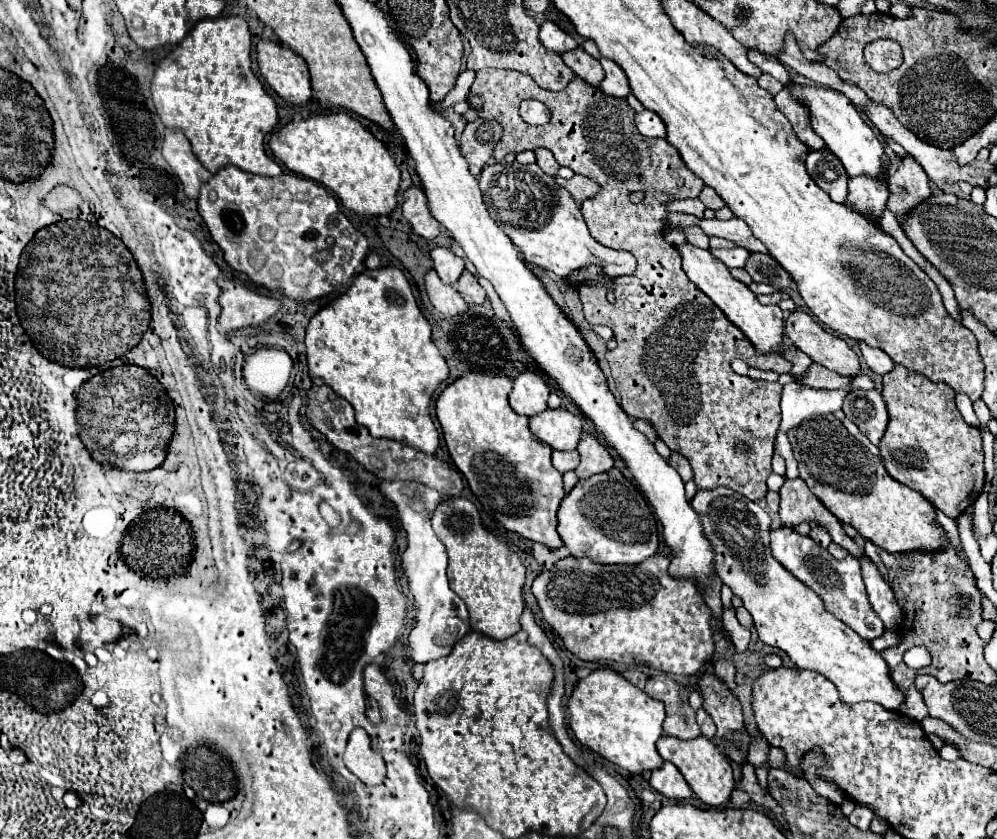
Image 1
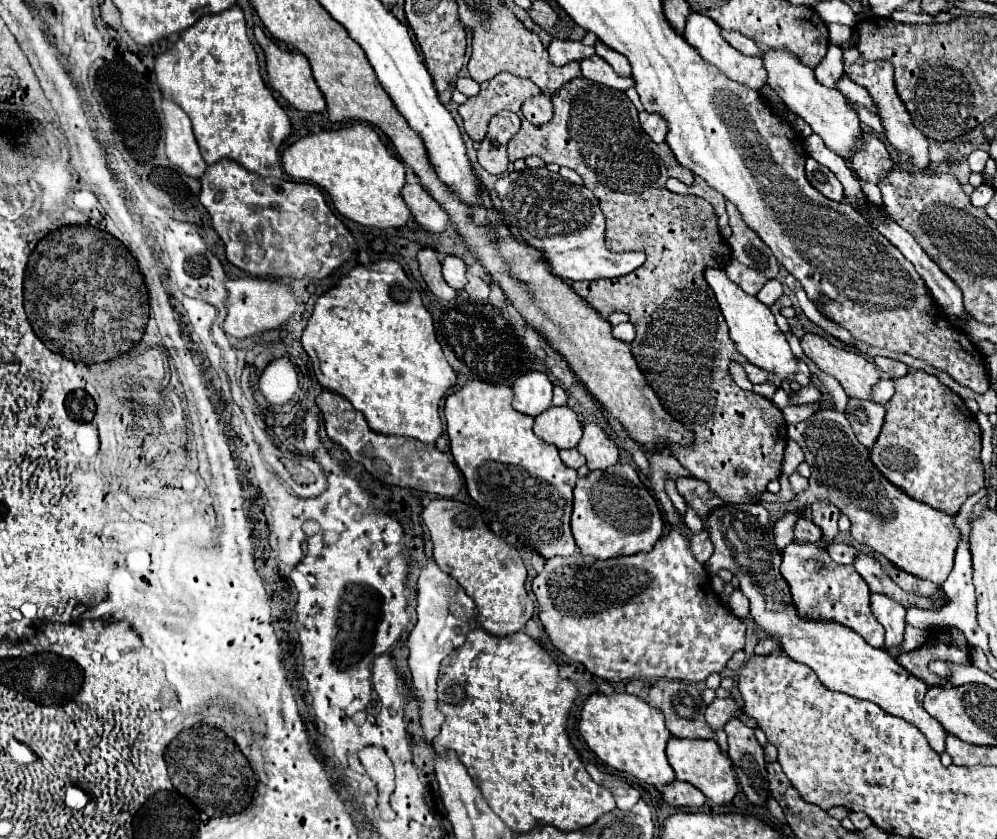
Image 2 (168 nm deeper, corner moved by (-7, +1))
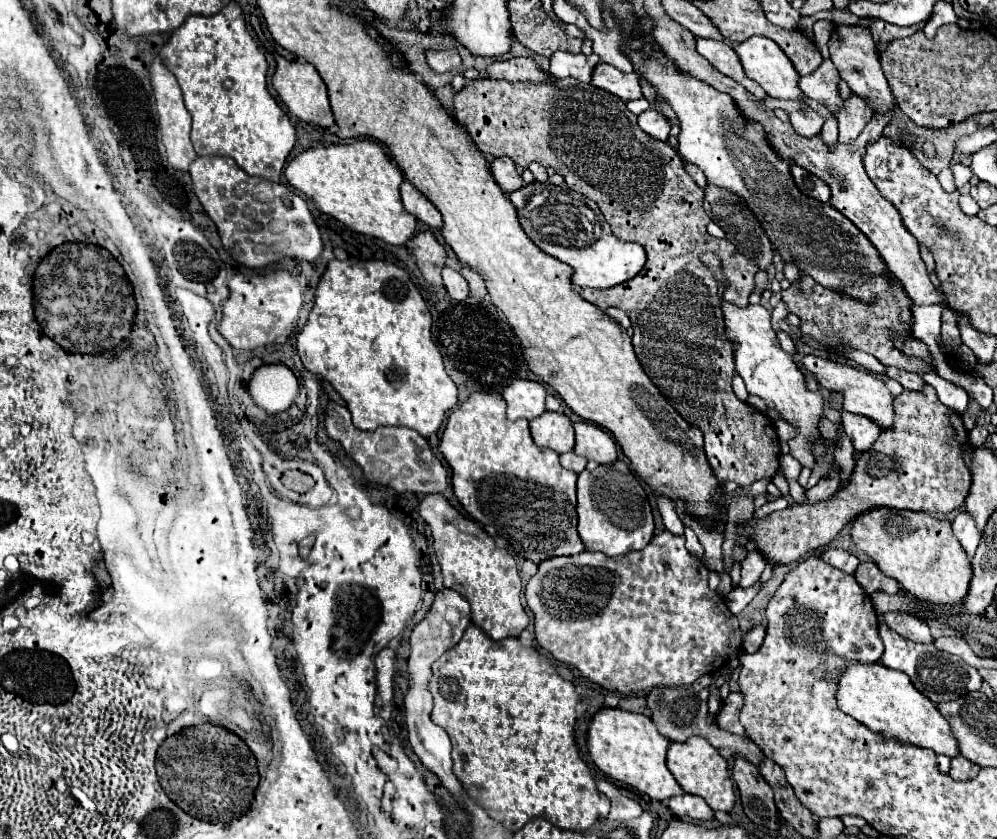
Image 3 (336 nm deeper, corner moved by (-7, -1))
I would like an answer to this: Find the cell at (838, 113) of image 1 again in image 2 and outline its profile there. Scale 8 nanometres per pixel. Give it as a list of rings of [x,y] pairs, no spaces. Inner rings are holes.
[[[767,50],[763,56],[763,64],[769,76],[769,86],[781,96],[781,100],[787,104],[789,110],[793,110],[797,116],[801,116],[815,134],[819,134],[827,148],[831,148],[841,158],[851,160],[853,148],[859,148],[863,140],[861,120],[851,106],[847,98],[837,88],[827,88],[821,82],[815,80],[815,74],[809,66],[801,64],[799,58],[795,58],[789,52],[783,50]]]

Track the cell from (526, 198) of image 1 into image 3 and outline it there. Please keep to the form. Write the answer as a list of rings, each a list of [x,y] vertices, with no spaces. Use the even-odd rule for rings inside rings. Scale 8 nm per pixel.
[[[533,182],[529,186],[523,186],[523,188],[515,190],[515,192],[511,192],[509,200],[517,208],[519,222],[523,226],[525,234],[543,252],[547,252],[553,258],[569,264],[575,270],[573,284],[579,286],[579,288],[597,288],[597,290],[613,288],[617,284],[623,284],[623,282],[631,280],[633,276],[637,276],[641,272],[641,268],[645,266],[645,250],[643,250],[643,246],[639,246],[637,242],[623,242],[617,236],[613,236],[611,226],[603,218],[599,206],[595,202],[591,202],[589,198],[583,198],[581,194],[569,190],[567,186],[553,186],[549,182]]]

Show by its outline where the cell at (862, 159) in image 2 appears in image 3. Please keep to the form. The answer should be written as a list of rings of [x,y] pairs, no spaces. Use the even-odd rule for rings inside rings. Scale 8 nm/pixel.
[[[851,94],[847,100],[843,100],[843,108],[837,112],[839,142],[847,144],[853,138],[857,138],[859,132],[865,128],[865,124],[871,120],[873,112],[875,110],[861,96]]]

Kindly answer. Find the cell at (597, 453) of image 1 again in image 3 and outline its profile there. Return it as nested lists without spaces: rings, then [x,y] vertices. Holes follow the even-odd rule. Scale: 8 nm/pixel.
[[[575,422],[575,448],[573,452],[585,456],[587,460],[595,460],[599,464],[611,464],[617,460],[617,444],[613,438],[595,424]]]

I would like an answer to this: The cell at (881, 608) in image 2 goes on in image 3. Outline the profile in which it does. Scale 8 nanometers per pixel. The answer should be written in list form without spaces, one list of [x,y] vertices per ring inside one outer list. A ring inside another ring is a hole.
[[[879,614],[879,620],[881,620],[879,634],[881,634],[883,644],[885,644],[885,654],[881,658],[881,664],[891,668],[891,670],[905,672],[911,678],[911,684],[923,696],[927,696],[931,702],[935,702],[935,704],[951,702],[951,700],[957,700],[959,696],[965,696],[965,694],[981,688],[981,676],[979,676],[977,668],[965,664],[959,656],[941,652],[939,648],[935,648],[935,644],[913,644],[911,640],[901,638],[901,636],[897,636],[897,632],[889,630],[885,626],[881,614]]]

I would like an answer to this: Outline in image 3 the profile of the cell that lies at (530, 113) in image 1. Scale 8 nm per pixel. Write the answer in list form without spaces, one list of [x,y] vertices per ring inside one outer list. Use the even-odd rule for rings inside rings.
[[[513,58],[507,62],[493,62],[489,66],[489,78],[519,80],[519,82],[547,82],[549,76],[537,68],[531,58]]]

